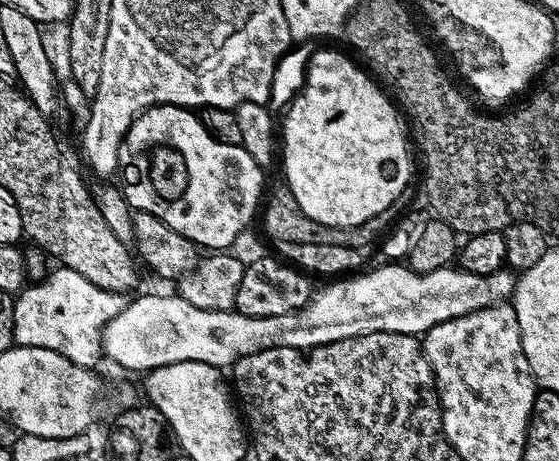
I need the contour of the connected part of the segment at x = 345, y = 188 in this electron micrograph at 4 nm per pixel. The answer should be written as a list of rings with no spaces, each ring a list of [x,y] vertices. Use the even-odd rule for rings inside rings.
[[[339,51],[317,52],[307,67],[307,80],[303,83],[303,92],[292,101],[291,108],[287,111],[287,120],[281,123],[281,155],[283,151],[283,171],[287,174],[287,187],[293,193],[293,197],[297,197],[297,205],[305,214],[313,217],[313,221],[321,221],[321,225],[330,227],[352,227],[361,225],[361,221],[369,221],[369,217],[377,217],[381,209],[389,209],[395,198],[408,190],[407,182],[411,179],[411,155],[407,152],[407,139],[403,136],[403,127],[399,124],[400,112],[396,104],[385,94],[384,88],[354,58],[351,59],[346,59]]]

